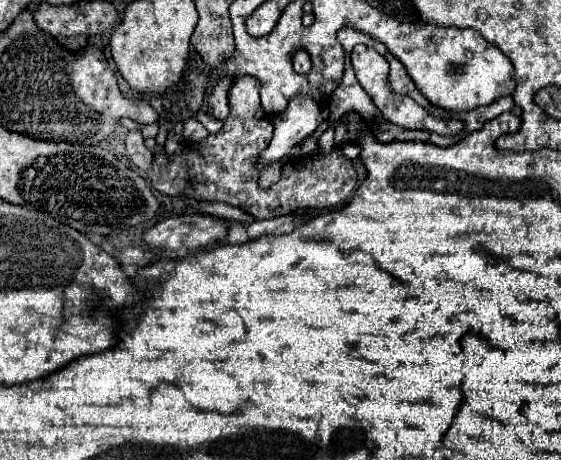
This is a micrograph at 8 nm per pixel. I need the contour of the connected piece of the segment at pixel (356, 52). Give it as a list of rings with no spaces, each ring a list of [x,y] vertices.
[[[356,45],[352,49],[352,65],[356,71],[356,79],[362,85],[362,89],[370,95],[370,99],[374,101],[374,105],[382,111],[382,117],[402,129],[426,129],[438,135],[446,135],[446,137],[454,137],[463,130],[464,125],[460,119],[446,119],[446,117],[432,117],[425,109],[418,105],[412,98],[407,95],[393,94],[388,85],[389,64],[372,47],[366,45]]]

